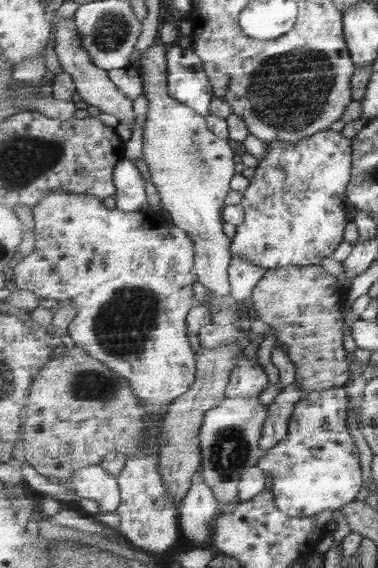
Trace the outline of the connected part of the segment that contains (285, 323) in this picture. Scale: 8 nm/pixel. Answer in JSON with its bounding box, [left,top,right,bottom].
[252,265,351,399]

